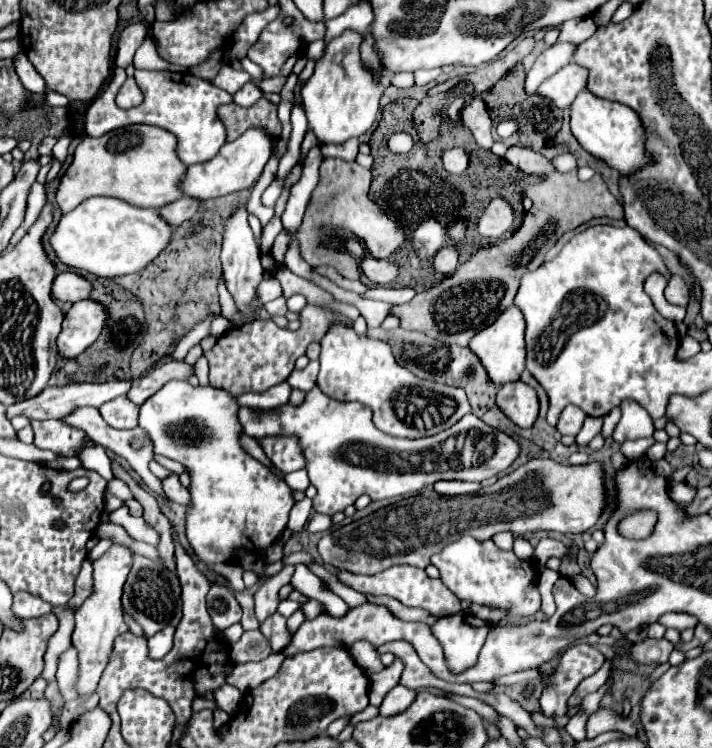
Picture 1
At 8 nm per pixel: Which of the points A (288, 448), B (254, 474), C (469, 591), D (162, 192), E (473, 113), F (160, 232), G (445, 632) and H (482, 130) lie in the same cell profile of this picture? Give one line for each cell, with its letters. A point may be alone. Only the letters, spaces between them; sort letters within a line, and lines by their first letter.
A
B
C
D
E H
F
G

